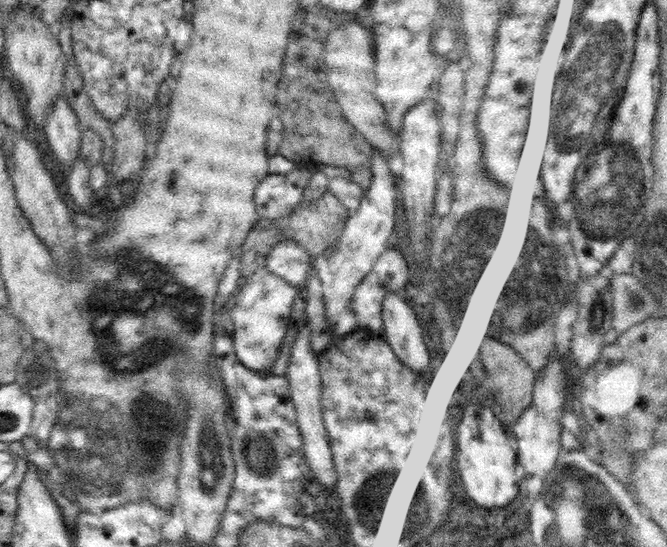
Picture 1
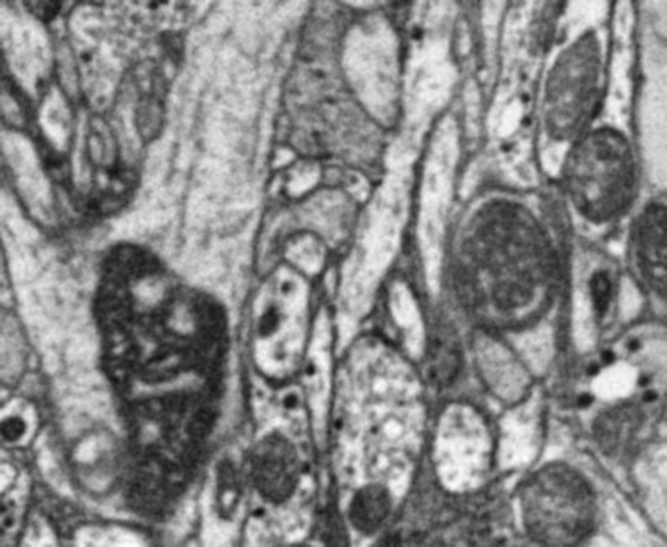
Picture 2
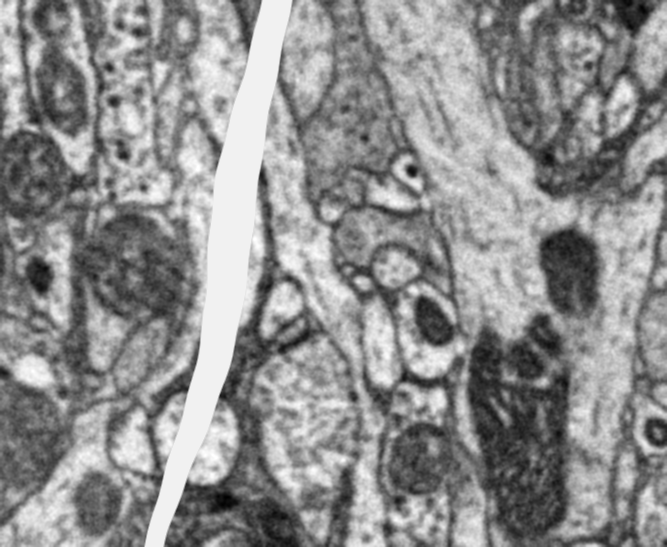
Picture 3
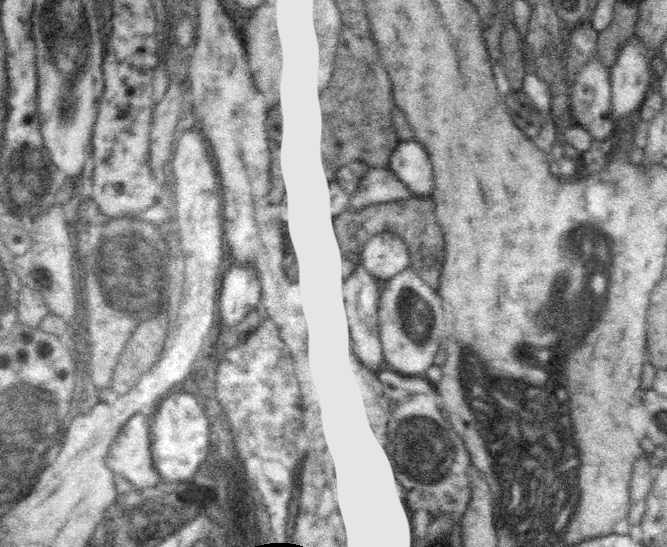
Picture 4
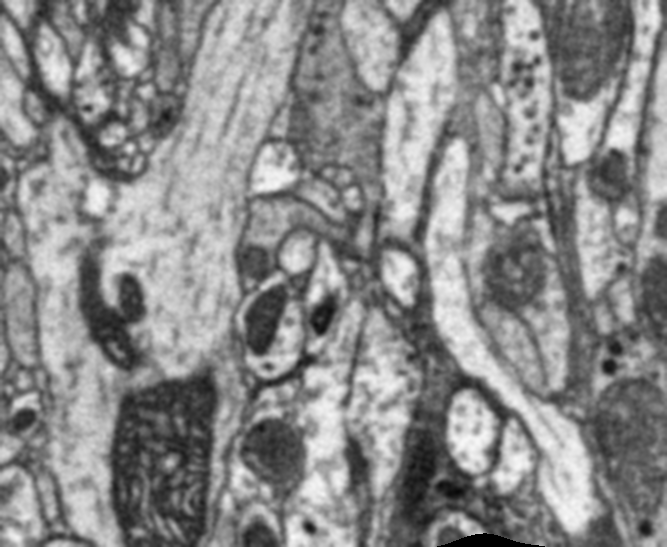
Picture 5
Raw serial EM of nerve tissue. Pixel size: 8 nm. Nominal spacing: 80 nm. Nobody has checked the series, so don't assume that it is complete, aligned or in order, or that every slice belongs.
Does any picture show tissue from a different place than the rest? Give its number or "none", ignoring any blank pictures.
none

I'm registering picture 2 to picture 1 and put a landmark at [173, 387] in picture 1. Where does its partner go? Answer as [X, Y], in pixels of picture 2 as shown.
[192, 399]

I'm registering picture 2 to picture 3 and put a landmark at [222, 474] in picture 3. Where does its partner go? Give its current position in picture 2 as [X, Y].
[446, 478]

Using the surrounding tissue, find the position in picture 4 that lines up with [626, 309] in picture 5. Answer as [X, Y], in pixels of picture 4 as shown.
[28, 310]

